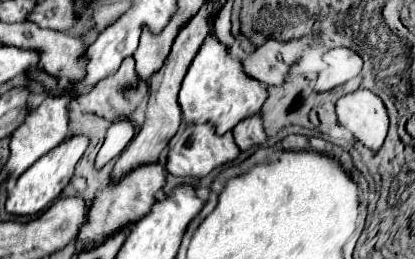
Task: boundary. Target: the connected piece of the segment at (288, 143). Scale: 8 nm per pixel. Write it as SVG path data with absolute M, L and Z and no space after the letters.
M290 134L280 142L282 150L302 150L302 134Z

